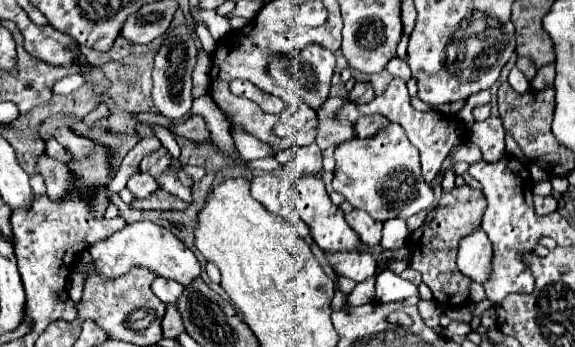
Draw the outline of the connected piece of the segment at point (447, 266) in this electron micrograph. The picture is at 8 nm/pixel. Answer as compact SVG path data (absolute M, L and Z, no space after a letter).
M454 187L450 193L442 193L442 201L434 211L428 211L426 221L422 223L420 229L416 229L410 239L410 251L412 251L412 259L410 259L410 267L422 273L424 283L430 287L430 291L434 293L434 299L444 307L444 309L456 309L466 305L468 299L468 285L472 283L472 279L468 279L466 275L462 275L456 267L456 251L458 251L458 243L464 235L470 235L478 225L480 219L484 215L484 207L486 207L486 199L482 195L482 191L472 189L472 187Z

